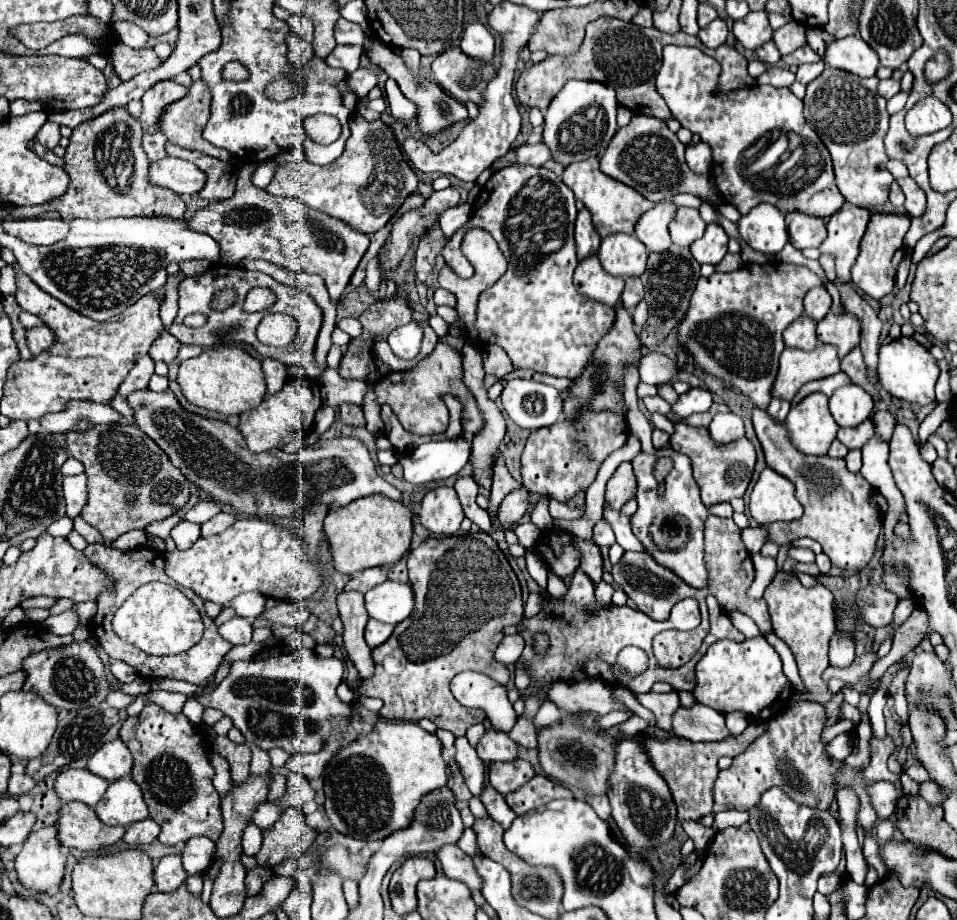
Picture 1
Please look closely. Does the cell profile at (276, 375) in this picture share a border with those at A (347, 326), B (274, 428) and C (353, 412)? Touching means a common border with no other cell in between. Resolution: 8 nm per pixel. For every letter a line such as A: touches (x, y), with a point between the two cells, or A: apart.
A: apart
B: touches (276, 392)
C: apart

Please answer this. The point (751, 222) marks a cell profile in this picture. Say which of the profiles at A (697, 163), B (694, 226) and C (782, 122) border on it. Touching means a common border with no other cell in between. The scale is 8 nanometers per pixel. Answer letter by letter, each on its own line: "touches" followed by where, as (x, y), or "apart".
A: apart
B: apart
C: touches (768, 203)

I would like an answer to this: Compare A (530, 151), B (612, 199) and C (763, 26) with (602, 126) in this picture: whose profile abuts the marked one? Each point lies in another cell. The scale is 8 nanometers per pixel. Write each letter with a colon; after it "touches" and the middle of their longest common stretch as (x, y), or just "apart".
A: touches (548, 149)
B: touches (583, 159)
C: apart

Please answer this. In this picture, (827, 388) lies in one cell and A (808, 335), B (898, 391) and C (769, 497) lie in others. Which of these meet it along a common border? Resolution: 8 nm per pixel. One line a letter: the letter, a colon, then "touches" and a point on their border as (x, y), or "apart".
A: apart
B: apart
C: apart

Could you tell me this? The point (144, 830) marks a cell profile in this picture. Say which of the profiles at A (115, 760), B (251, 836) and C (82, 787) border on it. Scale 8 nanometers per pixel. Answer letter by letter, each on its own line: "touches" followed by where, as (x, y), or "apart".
A: apart
B: apart
C: apart

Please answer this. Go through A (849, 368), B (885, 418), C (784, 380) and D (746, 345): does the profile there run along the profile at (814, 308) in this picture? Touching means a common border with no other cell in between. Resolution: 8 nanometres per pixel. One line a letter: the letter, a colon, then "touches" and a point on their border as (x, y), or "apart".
A: apart
B: apart
C: apart
D: touches (805, 295)

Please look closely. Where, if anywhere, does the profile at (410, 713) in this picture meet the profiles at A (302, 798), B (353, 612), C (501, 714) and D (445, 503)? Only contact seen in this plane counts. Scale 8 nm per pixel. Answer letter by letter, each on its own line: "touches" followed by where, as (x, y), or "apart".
A: apart
B: touches (373, 664)
C: touches (460, 702)
D: touches (448, 535)

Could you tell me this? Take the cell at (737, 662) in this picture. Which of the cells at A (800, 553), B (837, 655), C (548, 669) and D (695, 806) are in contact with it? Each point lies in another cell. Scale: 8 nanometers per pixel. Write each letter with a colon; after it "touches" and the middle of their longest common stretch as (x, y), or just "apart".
A: apart
B: apart
C: touches (705, 652)
D: touches (759, 720)

